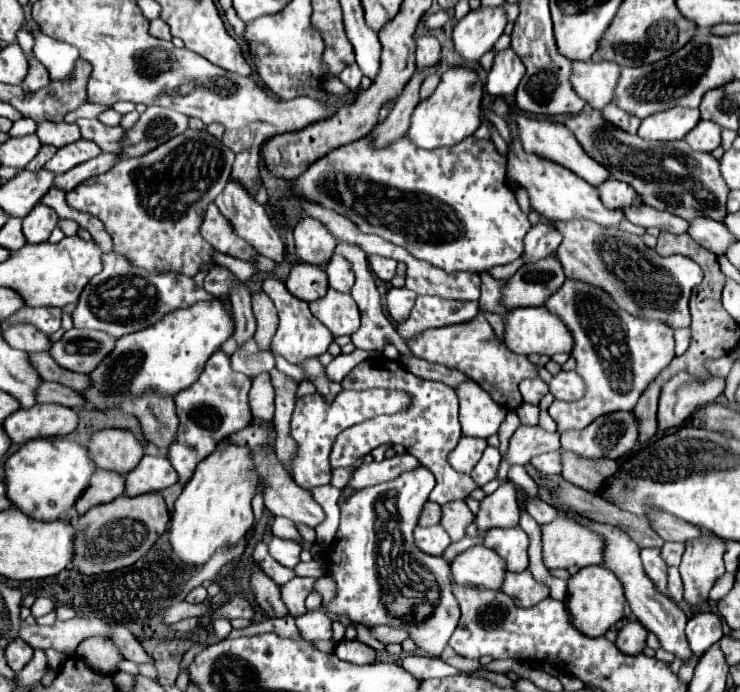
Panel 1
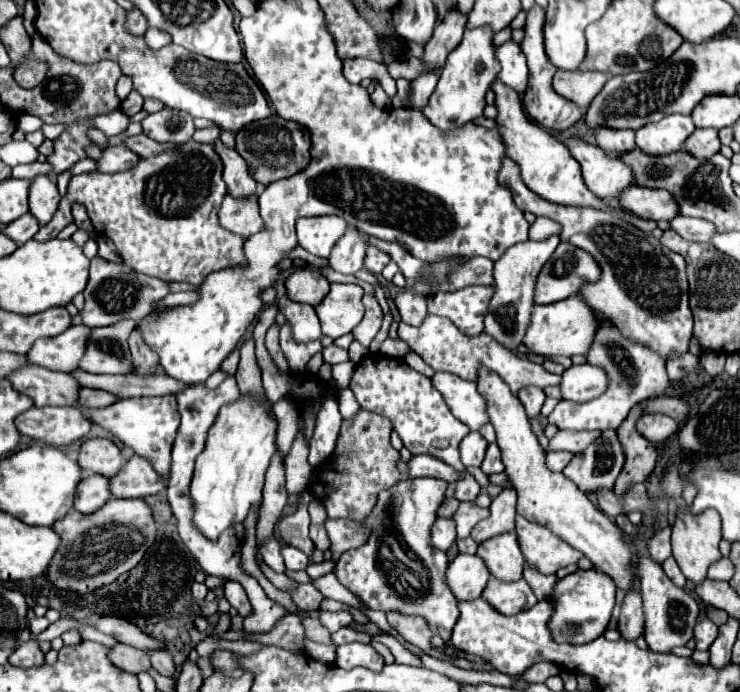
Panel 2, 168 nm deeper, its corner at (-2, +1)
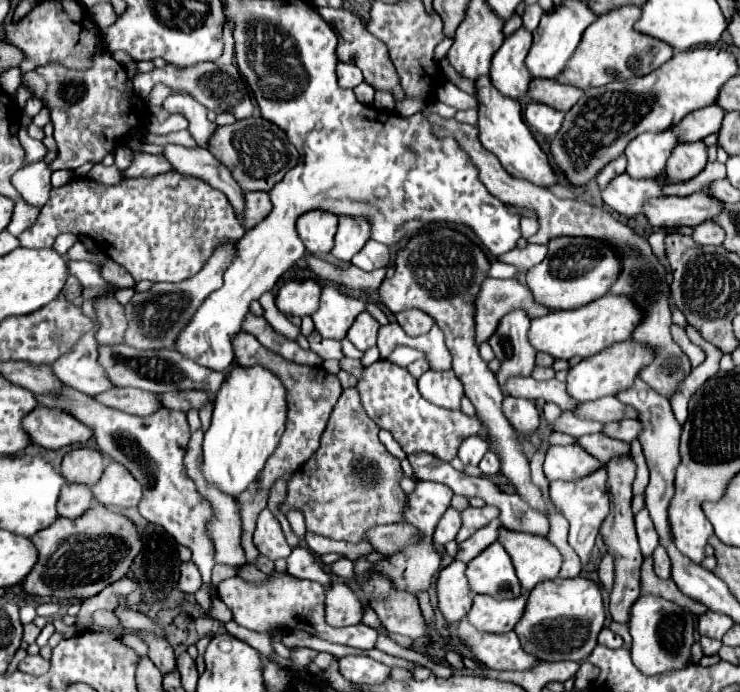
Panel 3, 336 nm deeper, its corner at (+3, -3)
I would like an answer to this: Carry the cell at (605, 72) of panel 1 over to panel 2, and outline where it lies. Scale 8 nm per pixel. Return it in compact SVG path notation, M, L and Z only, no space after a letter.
M559 70L553 78L553 88L561 96L567 96L567 100L575 102L579 108L587 108L591 100L603 90L603 84L609 80L605 72L567 72Z

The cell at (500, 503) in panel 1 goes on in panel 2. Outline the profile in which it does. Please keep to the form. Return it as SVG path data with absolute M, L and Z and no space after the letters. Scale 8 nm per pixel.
M503 488L503 492L499 496L493 498L491 506L489 506L491 514L487 520L479 522L473 532L471 538L481 544L483 540L497 536L497 534L505 534L505 532L513 532L515 530L515 516L517 516L517 492L513 488Z

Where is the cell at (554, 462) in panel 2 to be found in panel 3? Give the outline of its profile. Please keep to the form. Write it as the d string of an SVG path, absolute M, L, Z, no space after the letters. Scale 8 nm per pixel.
M578 444L552 446L544 460L544 474L548 480L580 480L598 468L606 468L600 460L594 460Z

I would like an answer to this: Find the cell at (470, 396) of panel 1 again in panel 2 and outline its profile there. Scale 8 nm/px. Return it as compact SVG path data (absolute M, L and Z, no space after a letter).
M437 372L431 380L447 400L447 406L451 408L455 418L459 418L475 432L479 432L485 424L489 424L487 400L483 400L483 394L479 394L475 382L463 380L447 372Z

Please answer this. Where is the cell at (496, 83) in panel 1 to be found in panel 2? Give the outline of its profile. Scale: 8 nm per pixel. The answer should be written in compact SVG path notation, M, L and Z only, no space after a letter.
M509 40L495 50L495 56L501 64L501 72L497 78L509 88L513 88L517 94L523 94L527 88L529 70L527 70L527 58L523 56L521 46Z

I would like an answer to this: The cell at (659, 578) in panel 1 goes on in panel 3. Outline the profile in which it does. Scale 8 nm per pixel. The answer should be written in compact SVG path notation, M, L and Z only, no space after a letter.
M642 596L630 610L630 636L632 636L632 662L646 676L674 672L690 664L690 650L694 644L694 614L686 612L674 602L660 596Z

